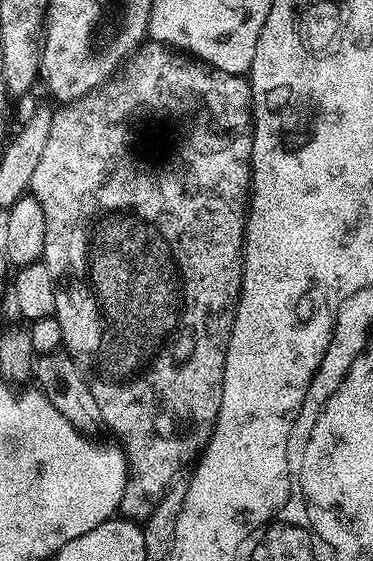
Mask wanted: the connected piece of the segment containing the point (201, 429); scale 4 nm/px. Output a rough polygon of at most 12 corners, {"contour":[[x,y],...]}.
{"contour":[[147,41],[30,194],[144,521],[221,409],[251,85]]}

